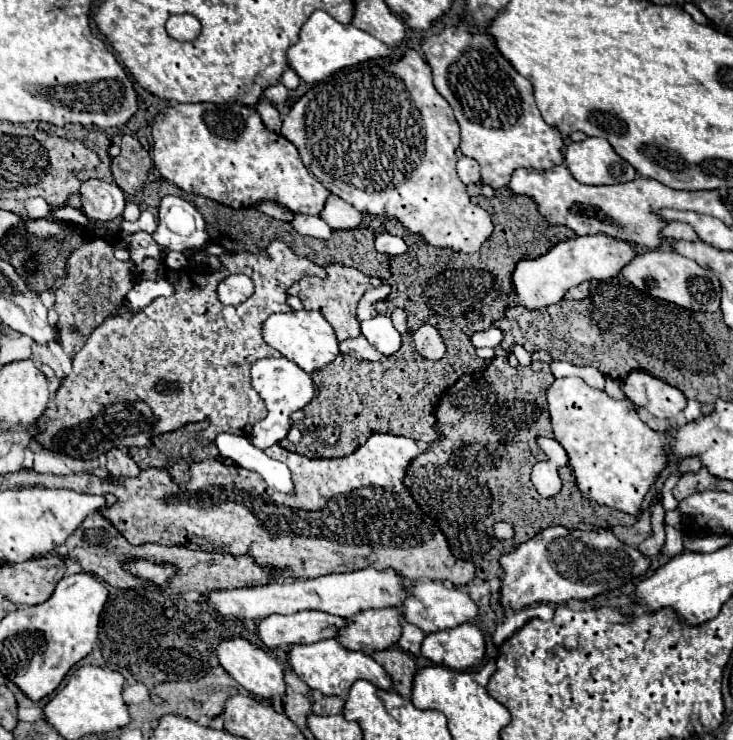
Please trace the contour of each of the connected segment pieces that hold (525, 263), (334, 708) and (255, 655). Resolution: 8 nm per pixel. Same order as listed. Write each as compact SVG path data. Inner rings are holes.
M593 234L593 236L575 236L571 240L559 242L553 246L545 256L535 260L521 260L513 272L513 286L515 286L515 304L525 308L545 308L549 304L559 302L565 292L585 280L607 280L617 276L633 258L637 256L635 248L629 242L607 234Z
M323 696L313 704L313 712L327 716L327 714L341 714L343 712L343 698L339 696Z
M243 636L235 638L223 638L215 648L213 654L217 656L219 664L225 668L227 674L231 674L247 692L259 696L259 698L275 698L285 694L285 682L283 682L283 668L277 664L277 660L265 652L261 646L249 642Z

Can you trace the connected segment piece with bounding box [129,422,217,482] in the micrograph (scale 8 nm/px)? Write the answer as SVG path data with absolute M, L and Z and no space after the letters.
M193 422L191 426L183 426L183 430L161 434L159 438L155 438L151 448L135 448L129 450L129 454L143 470L151 466L165 466L169 458L177 458L177 464L171 468L171 474L175 482L187 482L187 470L193 462L217 456L217 446L213 442L205 444L197 438L197 432L201 432L203 428L205 424Z

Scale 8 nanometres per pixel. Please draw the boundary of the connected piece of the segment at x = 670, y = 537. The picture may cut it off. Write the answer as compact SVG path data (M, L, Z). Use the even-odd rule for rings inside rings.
M669 525L665 526L665 532L666 542L661 553L671 557L680 554L684 550L682 534Z

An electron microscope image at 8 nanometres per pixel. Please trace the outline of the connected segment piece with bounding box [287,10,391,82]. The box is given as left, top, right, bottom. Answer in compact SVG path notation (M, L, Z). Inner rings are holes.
M315 10L309 16L309 20L303 24L297 44L289 46L287 60L303 82L319 82L345 66L353 66L369 58L379 58L379 56L383 58L389 56L389 52L391 50L371 34L355 28L353 24L337 22L325 10Z

